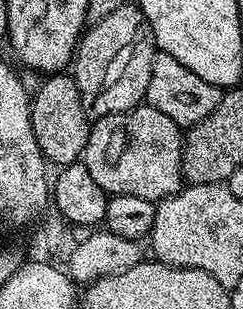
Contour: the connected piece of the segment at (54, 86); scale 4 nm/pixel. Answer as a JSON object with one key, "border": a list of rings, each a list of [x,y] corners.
{"border":[[[67,72],[44,77],[42,81],[43,83],[36,90],[33,90],[29,98],[33,136],[37,136],[37,148],[41,148],[43,157],[47,159],[52,167],[62,168],[64,166],[72,166],[74,162],[82,159],[83,149],[89,140],[89,132],[91,131],[91,122],[83,107],[81,92],[77,88],[74,77]]]}

